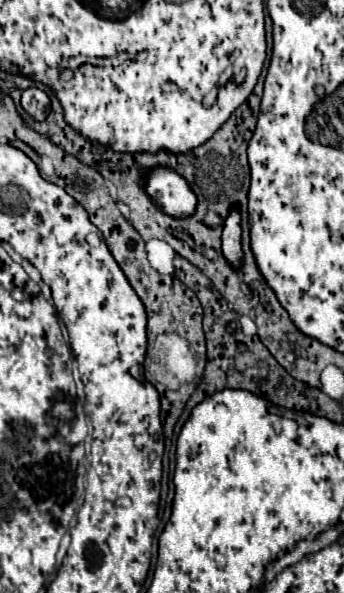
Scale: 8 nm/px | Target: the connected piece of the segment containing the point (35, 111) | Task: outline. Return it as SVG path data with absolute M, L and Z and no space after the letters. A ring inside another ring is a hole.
M28 88L22 92L20 106L24 108L24 112L30 118L44 122L44 118L48 116L48 110L50 110L50 100L48 100L46 92L42 92L40 88Z

